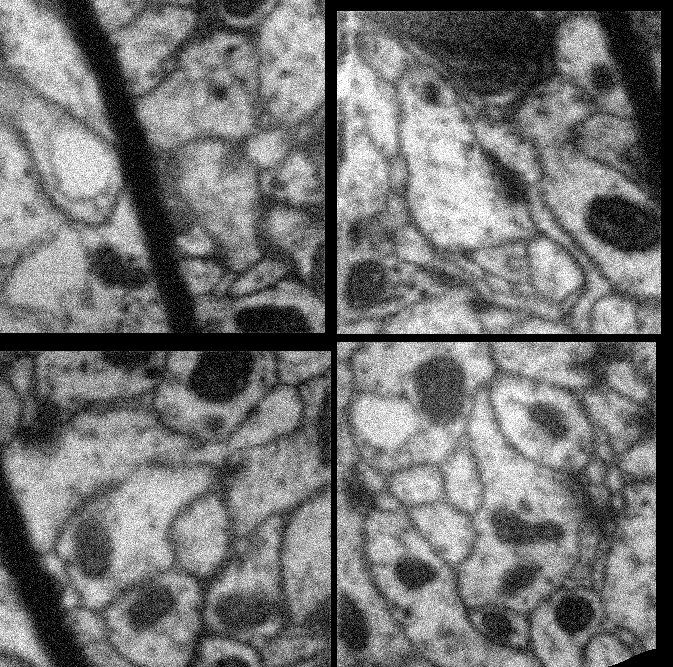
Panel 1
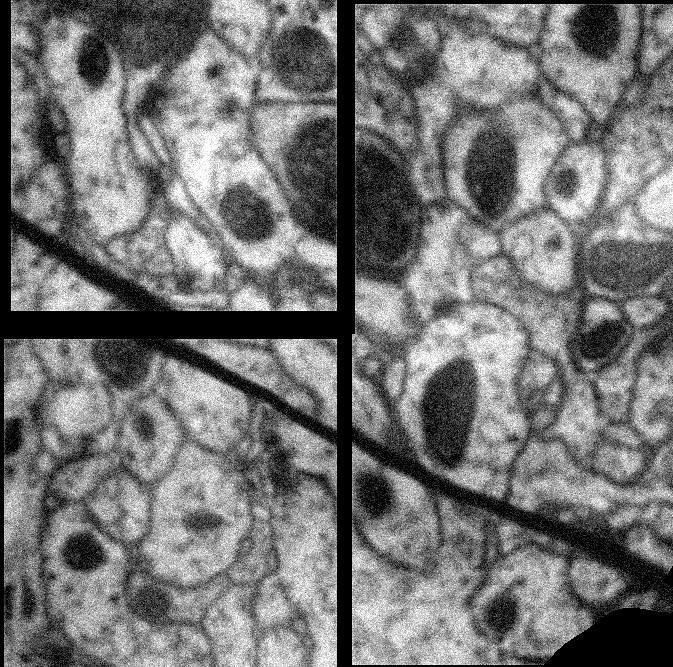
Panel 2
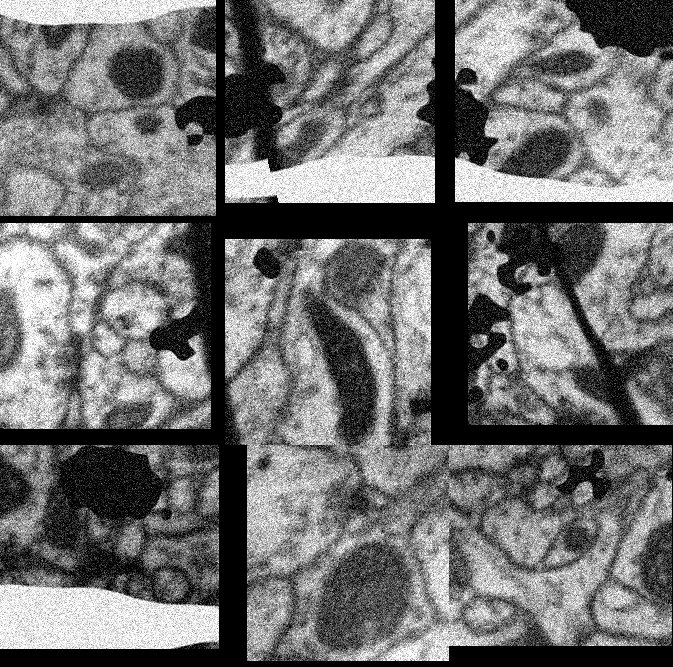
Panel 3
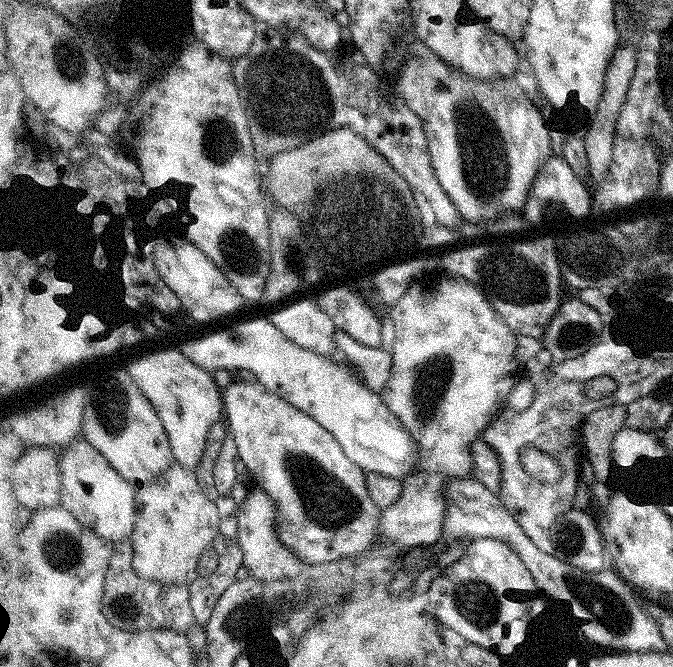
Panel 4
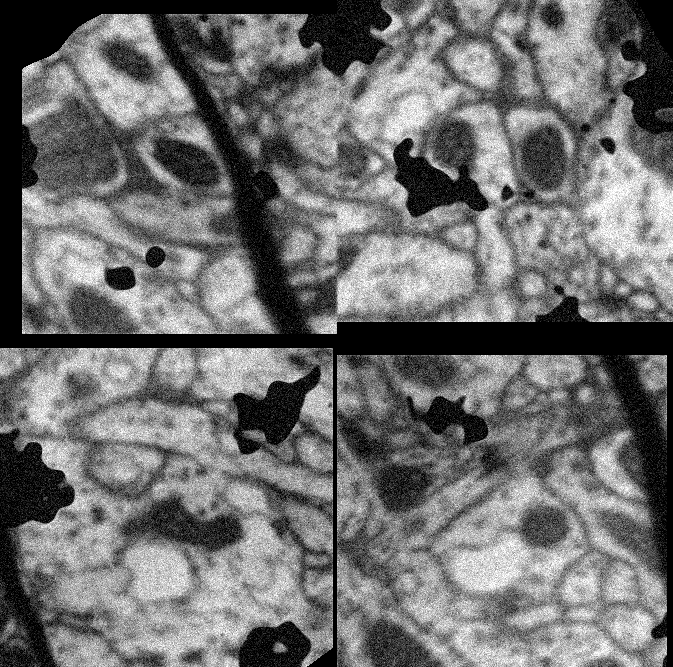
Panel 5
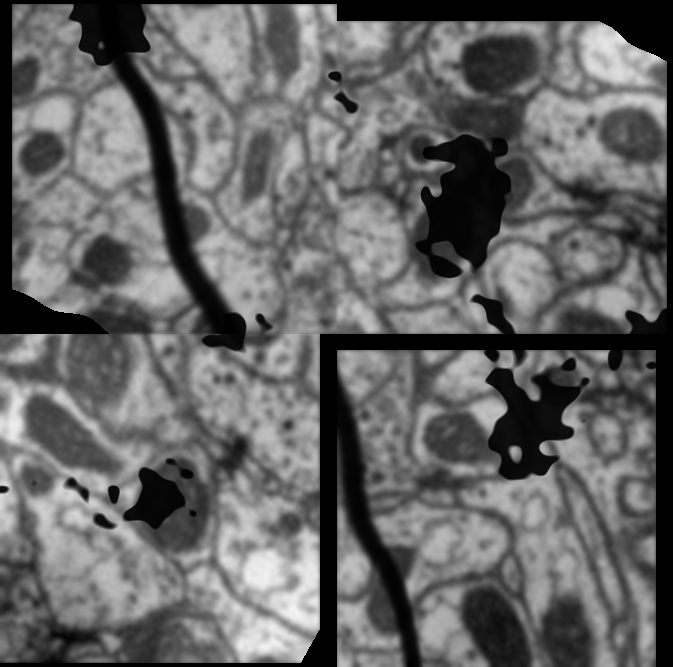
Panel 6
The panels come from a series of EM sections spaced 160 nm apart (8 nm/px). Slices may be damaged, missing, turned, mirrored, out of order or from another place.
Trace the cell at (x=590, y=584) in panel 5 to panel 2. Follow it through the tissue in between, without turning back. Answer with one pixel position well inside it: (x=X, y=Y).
(x=74, y=480)

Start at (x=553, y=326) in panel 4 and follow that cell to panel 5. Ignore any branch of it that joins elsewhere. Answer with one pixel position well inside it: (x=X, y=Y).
(x=544, y=152)

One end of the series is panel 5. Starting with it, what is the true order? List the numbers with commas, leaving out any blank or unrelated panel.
5, 1, 2, 4, 6, 3

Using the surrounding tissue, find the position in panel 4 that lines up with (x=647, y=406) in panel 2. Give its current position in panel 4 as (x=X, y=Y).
(x=635, y=385)

